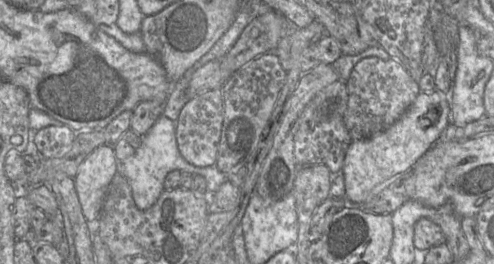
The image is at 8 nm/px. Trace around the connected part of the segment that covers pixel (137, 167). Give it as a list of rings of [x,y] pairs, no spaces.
[[[163,112],[151,129],[142,137],[142,142],[136,152],[126,160],[119,162],[119,171],[126,177],[131,187],[132,197],[136,207],[147,210],[152,207],[164,191],[166,175],[173,171],[188,172],[192,175],[202,175],[206,180],[204,199],[211,211],[218,188],[227,180],[227,175],[220,172],[216,166],[196,167],[187,162],[179,152],[176,140],[176,121],[166,117]]]

